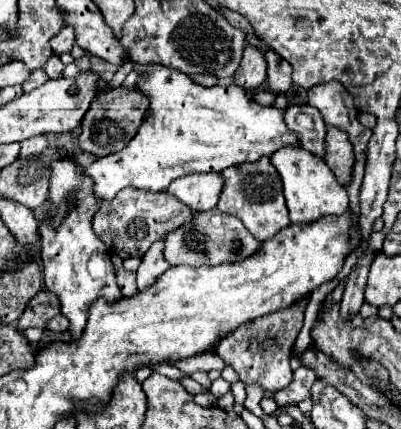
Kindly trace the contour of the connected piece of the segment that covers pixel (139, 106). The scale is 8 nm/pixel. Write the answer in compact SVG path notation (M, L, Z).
M118 87L112 91L100 93L96 97L96 101L92 101L92 105L80 125L80 131L82 131L78 137L80 149L84 153L92 153L96 157L106 157L106 155L122 151L128 145L128 141L136 135L146 111L148 111L148 97L144 93L138 93L136 89Z

